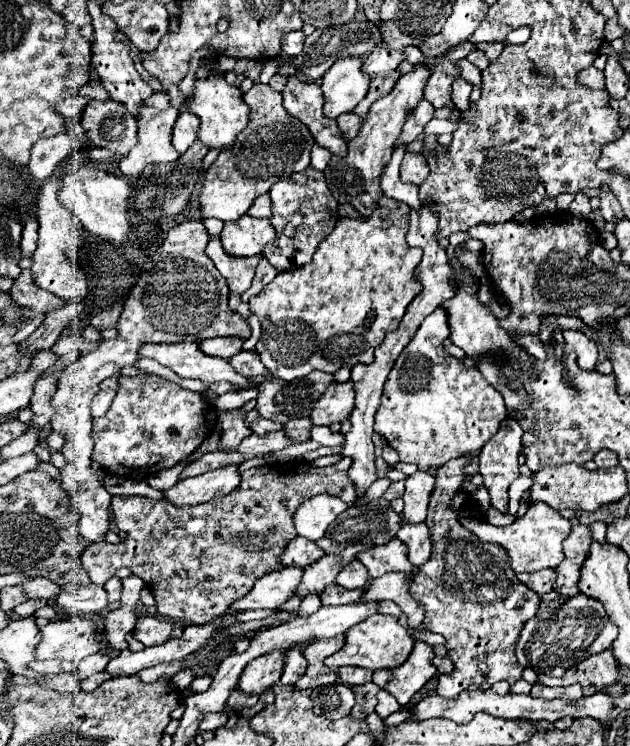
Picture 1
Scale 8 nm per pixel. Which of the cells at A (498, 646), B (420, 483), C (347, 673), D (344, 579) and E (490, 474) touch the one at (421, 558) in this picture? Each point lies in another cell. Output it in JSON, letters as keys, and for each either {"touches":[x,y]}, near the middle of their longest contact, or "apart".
{"A":{"touches":[431,546]},"B":{"touches":[414,523]},"C":"apart","D":"apart","E":"apart"}

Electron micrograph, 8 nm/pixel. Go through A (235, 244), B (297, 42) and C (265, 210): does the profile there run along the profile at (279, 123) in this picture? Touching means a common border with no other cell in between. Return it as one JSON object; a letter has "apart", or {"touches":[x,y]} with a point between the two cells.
{"A":{"touches":[237,218]},"B":"apart","C":{"touches":[255,199]}}

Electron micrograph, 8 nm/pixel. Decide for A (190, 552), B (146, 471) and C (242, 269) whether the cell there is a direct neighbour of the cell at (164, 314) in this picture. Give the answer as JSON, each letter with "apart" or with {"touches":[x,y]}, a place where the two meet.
{"A":{"touches":[110,512]},"B":{"touches":[91,439]},"C":{"touches":[224,278]}}

